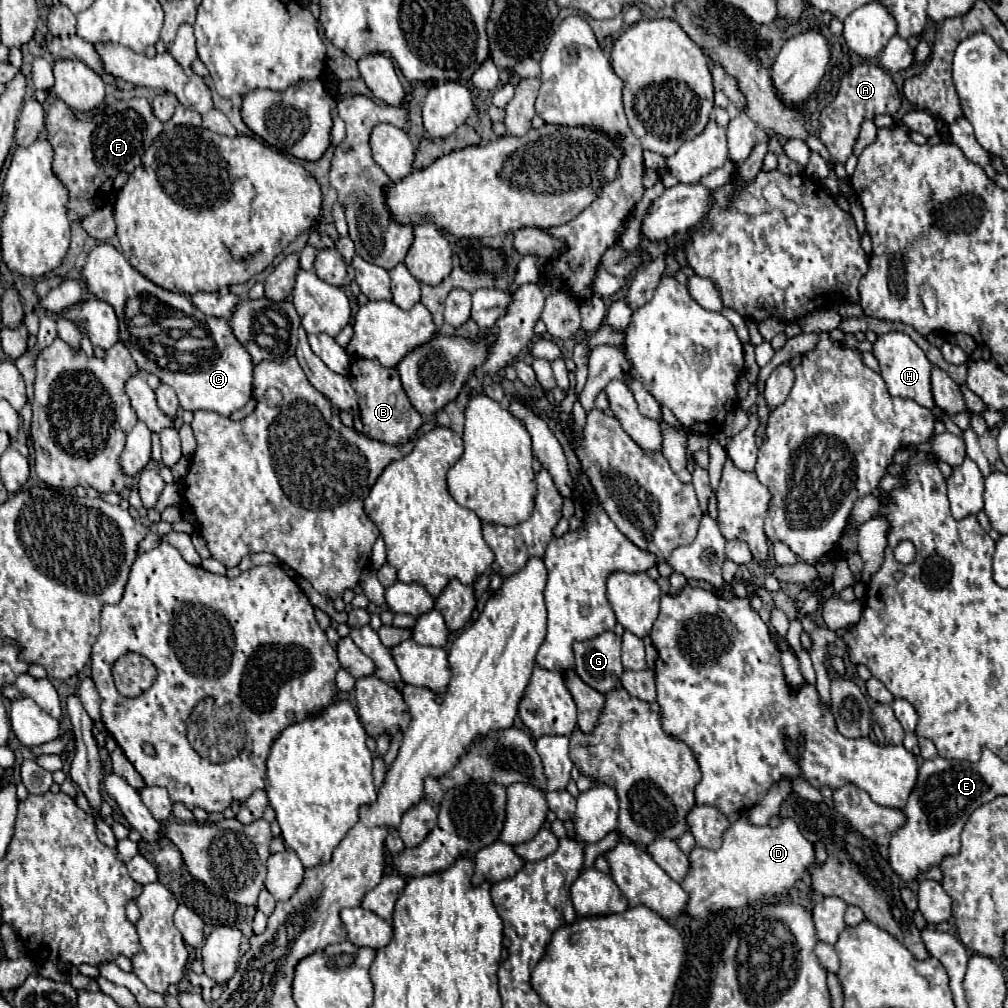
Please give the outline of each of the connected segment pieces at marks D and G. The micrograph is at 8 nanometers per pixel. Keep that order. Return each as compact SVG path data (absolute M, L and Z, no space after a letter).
M746 815L724 833L720 849L710 851L696 847L690 855L690 871L680 883L690 895L686 913L692 917L706 917L720 909L746 907L752 901L788 893L790 887L814 865L814 845L800 833L790 817L780 817L778 827L758 827L748 823Z
M606 631L592 641L574 643L574 657L574 669L580 679L600 693L616 687L624 673L620 663L620 639L612 631Z

